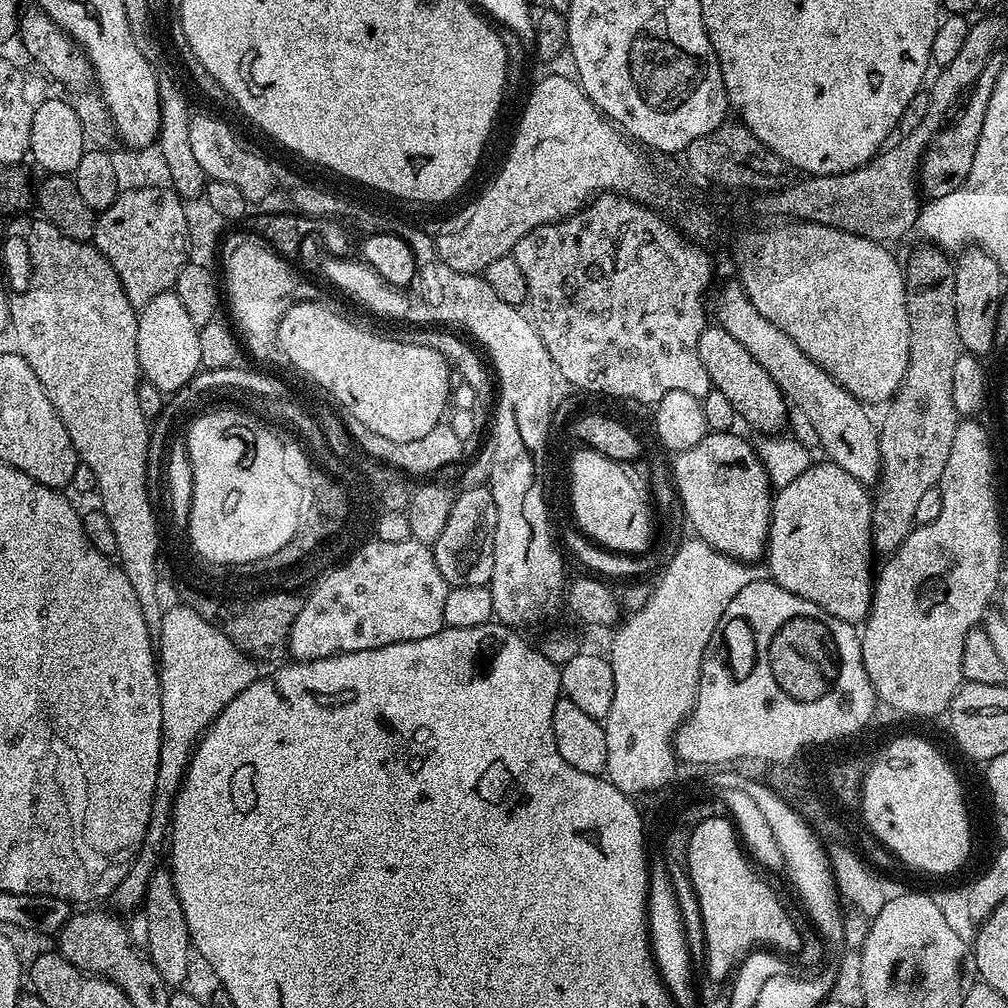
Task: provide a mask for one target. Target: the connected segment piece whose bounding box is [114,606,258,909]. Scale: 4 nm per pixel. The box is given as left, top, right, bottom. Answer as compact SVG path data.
M187 606L179 607L170 609L160 620L158 671L162 698L162 746L158 754L158 778L154 782L152 813L146 838L126 878L118 882L114 893L117 909L139 909L143 905L147 883L161 863L160 851L166 848L166 837L172 823L172 807L184 781L188 763L192 761L196 744L218 718L218 714L222 714L222 710L226 710L226 706L258 678L255 659L240 650L222 630L201 614Z

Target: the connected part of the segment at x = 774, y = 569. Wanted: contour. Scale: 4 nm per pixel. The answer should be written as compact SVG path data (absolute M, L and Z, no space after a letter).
M831 462L823 463L809 463L808 468L802 470L802 474L798 474L798 478L794 478L794 482L790 482L790 486L782 486L773 495L772 517L770 518L770 526L768 527L768 546L766 549L766 561L768 560L767 575L778 586L782 586L782 590L790 590L790 594L798 594L802 598L814 602L814 606L826 610L834 618L844 620L847 624L856 626L867 620L868 611L872 605L872 589L874 587L874 564L872 568L872 556L874 557L872 546L873 497L870 495L869 489L865 485L859 484L854 478L850 478L850 474L846 474L846 470L842 470L842 466Z

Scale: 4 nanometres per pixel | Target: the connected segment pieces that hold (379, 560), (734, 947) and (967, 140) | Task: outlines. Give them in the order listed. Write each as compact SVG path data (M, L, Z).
M372 538L359 547L352 564L342 566L340 572L328 576L315 595L308 593L305 608L295 618L287 640L287 651L292 651L296 660L317 660L337 656L339 652L374 650L398 642L430 638L430 634L438 634L446 626L442 610L446 607L450 586L442 578L442 570L438 570L429 545L414 539L382 542Z
M711 814L702 821L690 834L687 849L688 874L697 892L701 906L702 926L705 930L705 954L708 962L707 979L712 982L724 982L735 973L744 961L744 957L757 950L771 950L777 954L799 953L802 933L798 925L792 921L790 913L784 909L776 892L752 869L753 861L746 855L742 847L737 828L727 815Z
M993 54L988 59L982 74L978 74L978 78L967 93L968 105L964 109L963 107L959 109L960 120L953 119L951 123L941 128L924 157L921 158L918 188L929 201L938 202L946 198L946 194L954 194L954 190L958 190L966 182L970 174L970 166L974 166L974 154L978 146L978 138L982 134L982 122L986 122L986 110L990 106L990 98L998 82L998 74L1005 63L1005 57L1000 57L1000 54Z

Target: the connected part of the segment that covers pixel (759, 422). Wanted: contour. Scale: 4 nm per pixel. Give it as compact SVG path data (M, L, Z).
M719 326L705 327L702 338L698 338L698 354L702 358L702 366L706 366L706 374L710 374L713 389L721 392L734 405L737 417L744 420L752 428L757 428L760 434L776 434L788 420L789 401L783 392L770 378L758 362L754 362L754 354L749 354L739 342L726 334Z

